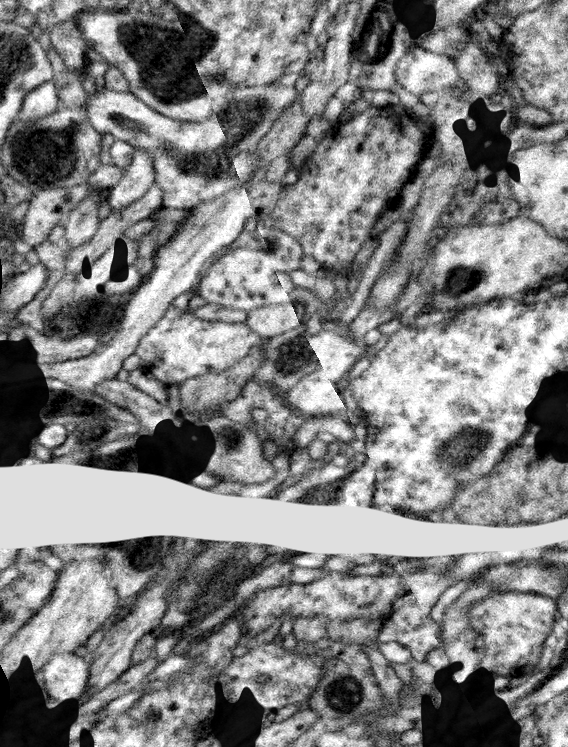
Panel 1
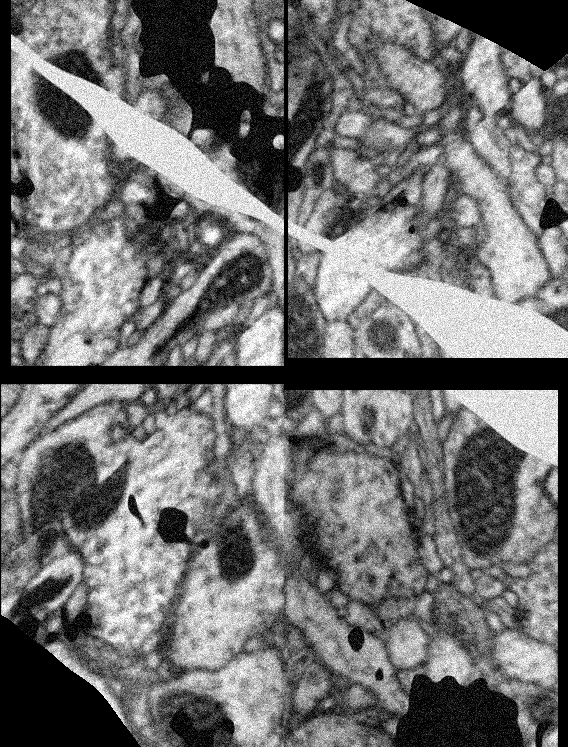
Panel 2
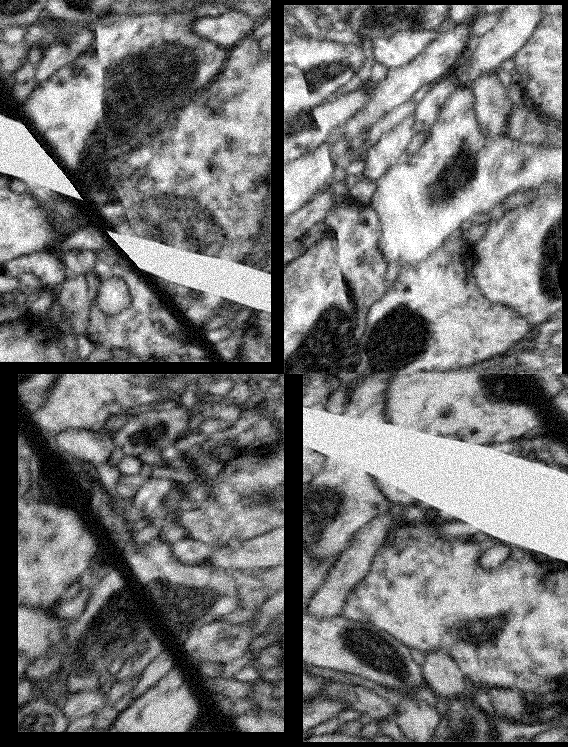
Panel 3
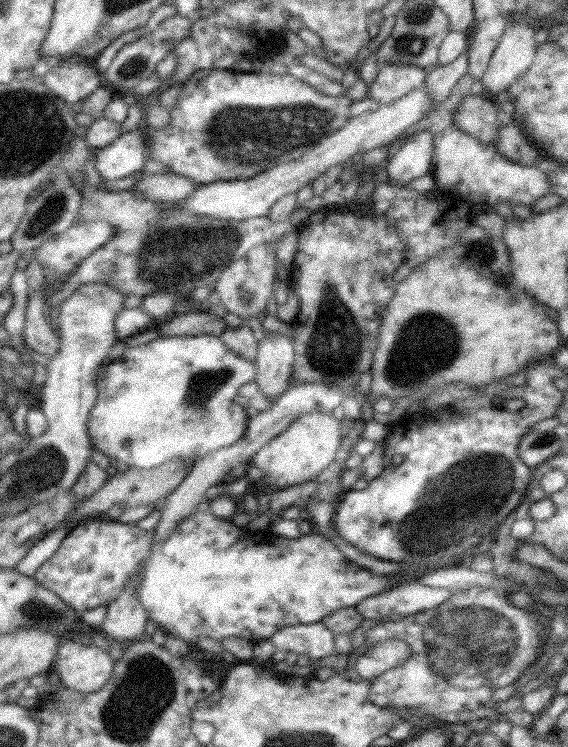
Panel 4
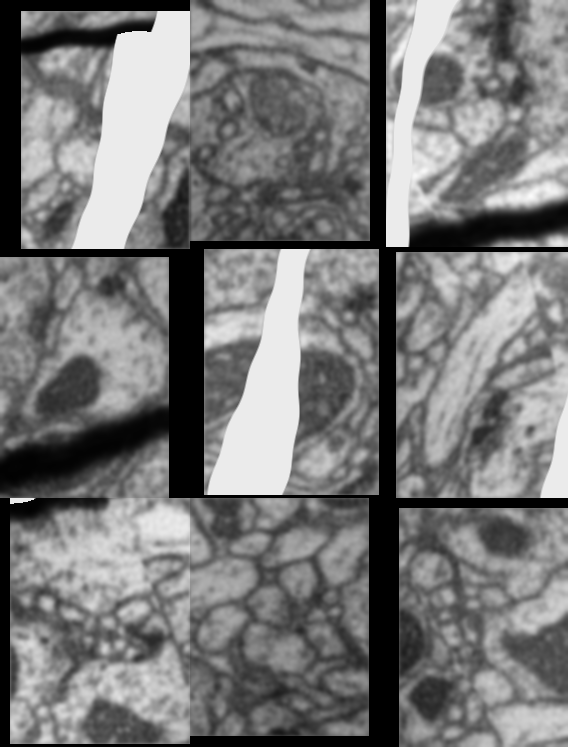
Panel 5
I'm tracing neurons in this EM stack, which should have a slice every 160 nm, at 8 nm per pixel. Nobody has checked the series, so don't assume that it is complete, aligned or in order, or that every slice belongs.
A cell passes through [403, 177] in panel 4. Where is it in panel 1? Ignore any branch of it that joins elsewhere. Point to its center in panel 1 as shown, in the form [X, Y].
[420, 71]

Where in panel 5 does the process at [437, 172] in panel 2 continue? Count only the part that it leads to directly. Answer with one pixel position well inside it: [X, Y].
[531, 370]

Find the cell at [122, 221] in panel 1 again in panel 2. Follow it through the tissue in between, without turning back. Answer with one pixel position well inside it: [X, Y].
[527, 194]

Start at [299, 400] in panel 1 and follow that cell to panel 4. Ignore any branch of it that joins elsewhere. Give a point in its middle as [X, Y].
[310, 444]

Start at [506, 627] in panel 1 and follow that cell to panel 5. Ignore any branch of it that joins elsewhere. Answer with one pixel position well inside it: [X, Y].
[346, 100]

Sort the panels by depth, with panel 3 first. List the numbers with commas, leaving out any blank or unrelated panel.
3, 4, 5, 2, 1

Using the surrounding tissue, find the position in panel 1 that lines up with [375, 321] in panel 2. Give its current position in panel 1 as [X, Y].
[224, 306]

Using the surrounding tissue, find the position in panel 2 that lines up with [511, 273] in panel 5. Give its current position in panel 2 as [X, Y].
[532, 227]

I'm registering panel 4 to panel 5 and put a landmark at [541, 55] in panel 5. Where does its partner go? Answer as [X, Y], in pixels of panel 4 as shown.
[323, 283]

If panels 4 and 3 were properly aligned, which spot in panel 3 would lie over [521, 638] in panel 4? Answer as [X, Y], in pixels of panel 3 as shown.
[214, 235]

